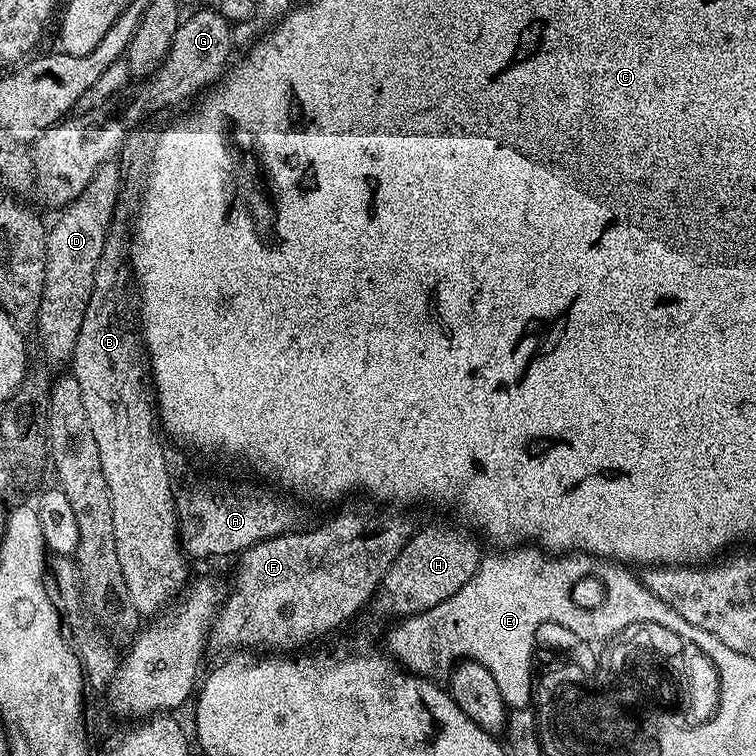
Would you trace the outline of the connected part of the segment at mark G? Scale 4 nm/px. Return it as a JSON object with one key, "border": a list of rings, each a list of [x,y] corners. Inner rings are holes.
{"border":[[[200,10],[190,18],[185,17],[171,42],[166,59],[154,76],[149,77],[146,87],[149,96],[146,97],[146,106],[127,108],[126,121],[135,123],[135,118],[154,114],[158,110],[164,110],[176,106],[200,91],[204,86],[209,87],[217,83],[227,69],[227,62],[234,44],[231,21],[225,19],[218,10]]]}

